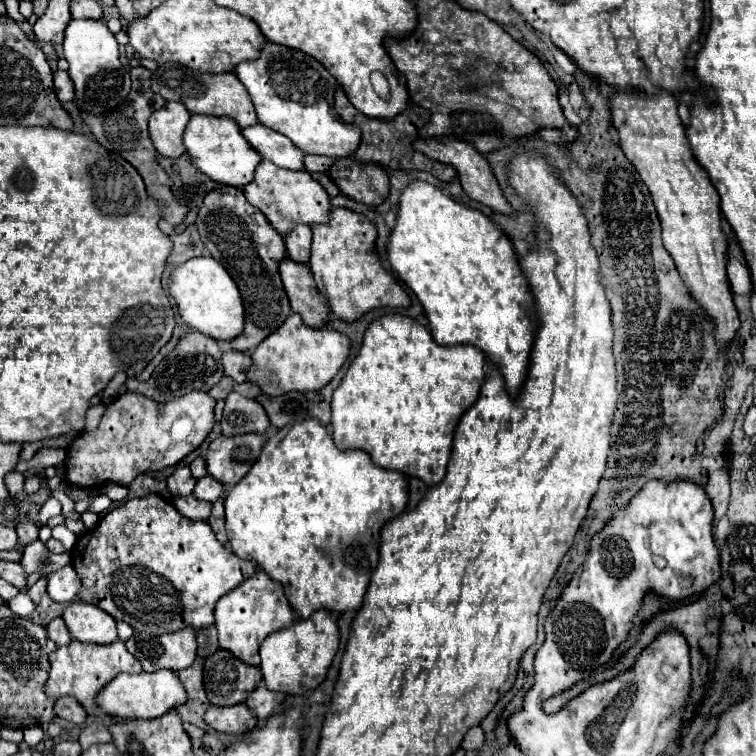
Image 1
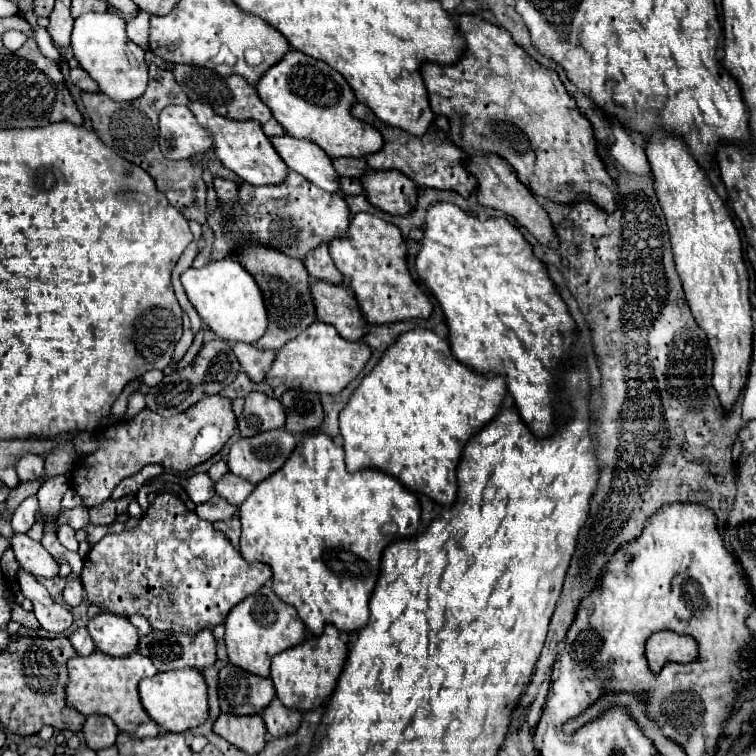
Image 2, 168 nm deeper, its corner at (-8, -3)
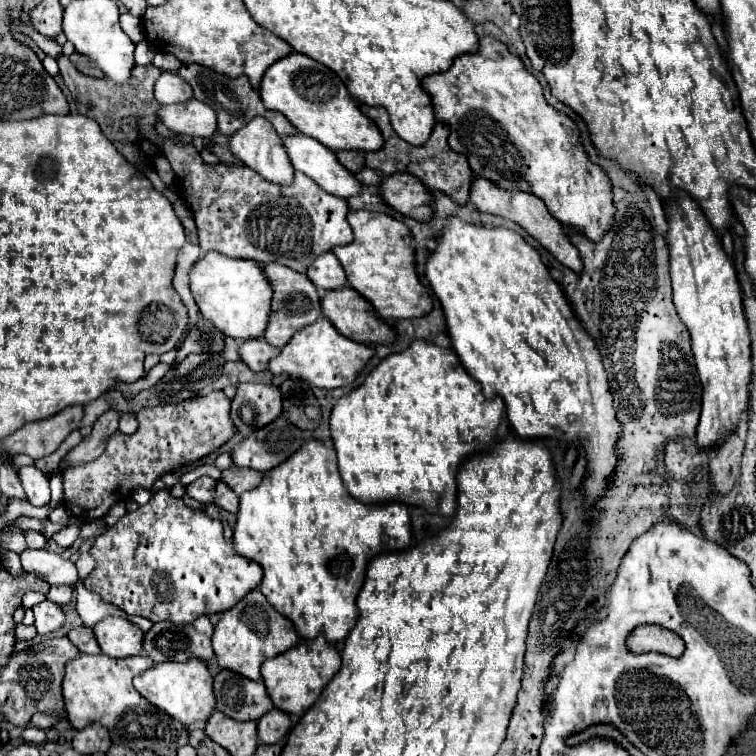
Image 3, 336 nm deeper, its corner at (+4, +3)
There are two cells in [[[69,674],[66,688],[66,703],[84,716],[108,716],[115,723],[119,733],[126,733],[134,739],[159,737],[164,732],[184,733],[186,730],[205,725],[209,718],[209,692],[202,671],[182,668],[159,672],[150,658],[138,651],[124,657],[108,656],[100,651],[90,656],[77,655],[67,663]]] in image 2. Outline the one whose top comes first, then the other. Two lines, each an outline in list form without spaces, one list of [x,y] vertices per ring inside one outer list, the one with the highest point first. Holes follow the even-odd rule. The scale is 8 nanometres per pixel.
[[[100,651],[90,656],[77,655],[67,663],[69,674],[66,688],[66,703],[84,716],[108,716],[115,723],[119,733],[126,733],[134,739],[159,737],[164,733],[144,708],[139,695],[139,683],[144,677],[154,676],[159,671],[150,658],[138,651],[124,657],[108,656]]]
[[[182,668],[158,672],[139,683],[139,695],[144,708],[164,732],[184,733],[205,725],[209,718],[209,692],[202,671]]]

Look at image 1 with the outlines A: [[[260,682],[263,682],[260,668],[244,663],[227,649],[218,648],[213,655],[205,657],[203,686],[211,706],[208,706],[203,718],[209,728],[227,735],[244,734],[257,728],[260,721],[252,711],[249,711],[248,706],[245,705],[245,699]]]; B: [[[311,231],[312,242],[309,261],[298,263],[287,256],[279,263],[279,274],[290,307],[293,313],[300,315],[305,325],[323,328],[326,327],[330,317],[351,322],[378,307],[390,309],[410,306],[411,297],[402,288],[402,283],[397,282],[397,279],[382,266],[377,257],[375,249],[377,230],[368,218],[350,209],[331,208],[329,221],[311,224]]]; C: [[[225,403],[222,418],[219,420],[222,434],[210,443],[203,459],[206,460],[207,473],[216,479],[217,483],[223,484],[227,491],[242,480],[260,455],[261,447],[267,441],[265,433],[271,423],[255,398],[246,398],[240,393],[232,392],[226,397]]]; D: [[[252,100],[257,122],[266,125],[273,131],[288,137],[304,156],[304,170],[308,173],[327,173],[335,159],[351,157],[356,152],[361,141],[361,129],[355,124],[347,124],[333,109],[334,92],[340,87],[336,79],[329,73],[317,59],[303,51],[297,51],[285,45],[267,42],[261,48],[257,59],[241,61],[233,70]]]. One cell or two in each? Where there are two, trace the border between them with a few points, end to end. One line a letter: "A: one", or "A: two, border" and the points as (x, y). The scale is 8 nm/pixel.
A: two, border (244, 703), (239, 702), (229, 706), (211, 705)
B: two, border (307, 263), (315, 286), (324, 296), (332, 316)
C: two, border (264, 434), (245, 433), (234, 436), (221, 436)
D: two, border (305, 154), (327, 155), (334, 159)

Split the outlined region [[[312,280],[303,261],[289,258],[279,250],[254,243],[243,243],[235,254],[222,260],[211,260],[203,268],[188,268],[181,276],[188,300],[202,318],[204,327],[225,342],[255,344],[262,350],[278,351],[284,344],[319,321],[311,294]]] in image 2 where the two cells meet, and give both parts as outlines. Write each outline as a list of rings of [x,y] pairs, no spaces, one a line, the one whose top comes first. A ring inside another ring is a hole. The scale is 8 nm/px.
[[[243,243],[241,248],[231,257],[244,266],[245,270],[254,277],[262,289],[262,295],[264,295],[269,323],[264,336],[261,336],[255,343],[256,347],[262,350],[278,351],[284,344],[307,330],[312,323],[319,321],[311,294],[313,281],[306,271],[303,261],[297,261],[279,250],[269,249],[268,246],[254,243]]]
[[[232,257],[211,260],[203,268],[188,268],[181,276],[181,284],[204,327],[212,330],[219,339],[255,344],[268,329],[269,316],[262,289],[244,266]]]

